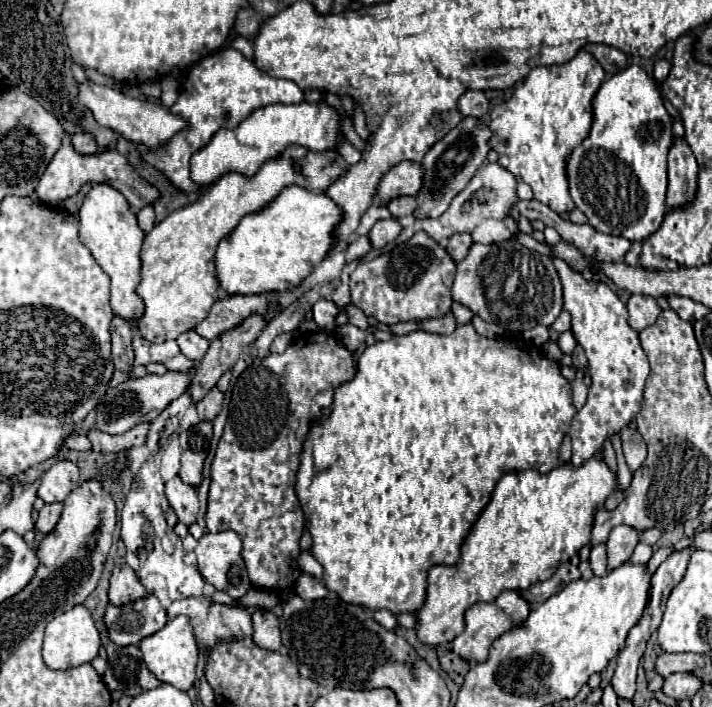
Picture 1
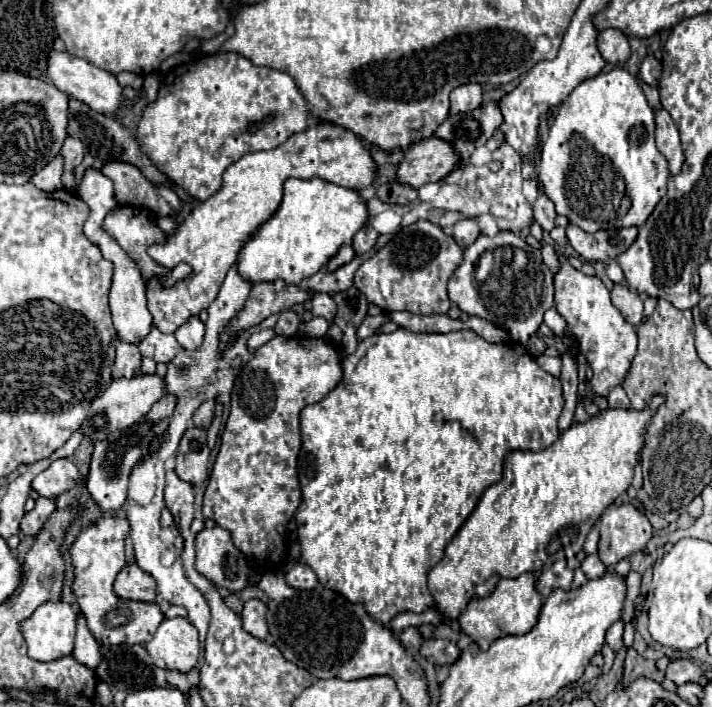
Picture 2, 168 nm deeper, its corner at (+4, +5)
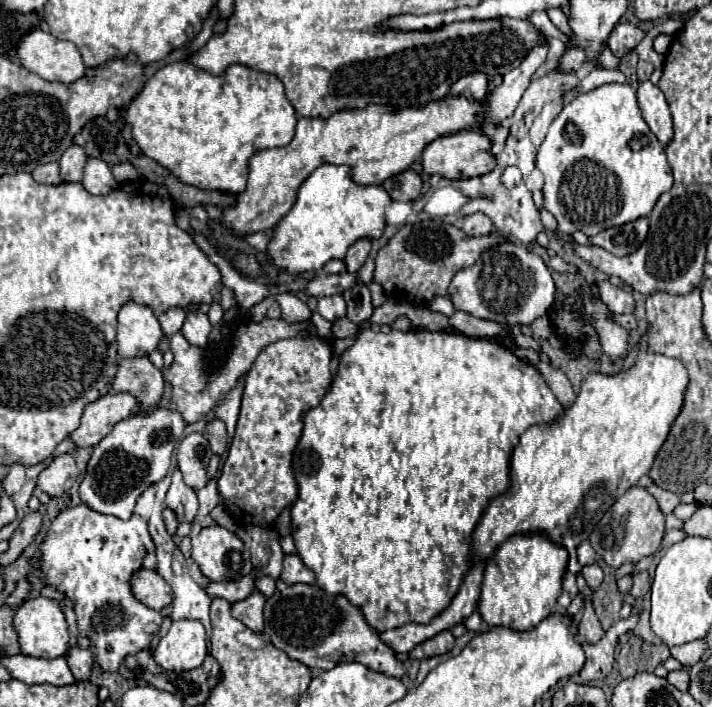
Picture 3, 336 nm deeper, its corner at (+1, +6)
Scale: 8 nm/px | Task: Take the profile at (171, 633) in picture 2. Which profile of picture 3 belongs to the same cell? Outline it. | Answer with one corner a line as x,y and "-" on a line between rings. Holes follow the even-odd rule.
174,621
152,655
164,671
200,667
208,655
204,625
200,621

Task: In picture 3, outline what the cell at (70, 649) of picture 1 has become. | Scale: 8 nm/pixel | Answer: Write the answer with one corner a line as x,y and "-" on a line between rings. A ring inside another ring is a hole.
46,597
26,599
16,609
12,623
18,633
18,647
22,653
32,655
32,657
44,657
44,659
54,659
54,657
60,657
66,653
68,641
70,641
70,631
68,631
64,613
54,599
46,599

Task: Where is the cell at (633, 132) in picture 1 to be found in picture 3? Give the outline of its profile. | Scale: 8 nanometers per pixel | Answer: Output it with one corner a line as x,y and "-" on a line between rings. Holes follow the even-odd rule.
630,83
602,85
566,103
562,113
552,121
542,147
536,151
534,163
544,175
544,209
556,217
558,231
566,235
582,231
592,237
604,229
646,217
658,197
672,187
672,169
666,161
664,145
660,145
646,125
636,101
636,91

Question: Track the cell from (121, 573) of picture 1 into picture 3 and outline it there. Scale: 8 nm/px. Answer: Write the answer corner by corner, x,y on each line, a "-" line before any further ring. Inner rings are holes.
140,569
138,573
134,573
132,591
138,601
142,601
144,605
156,611
168,607
174,599
170,585
156,571
148,571
148,569

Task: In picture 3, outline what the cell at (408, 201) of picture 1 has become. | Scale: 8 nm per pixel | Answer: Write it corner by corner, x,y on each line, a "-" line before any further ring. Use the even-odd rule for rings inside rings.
408,169
382,183
394,201
414,201
422,191
422,179
416,171

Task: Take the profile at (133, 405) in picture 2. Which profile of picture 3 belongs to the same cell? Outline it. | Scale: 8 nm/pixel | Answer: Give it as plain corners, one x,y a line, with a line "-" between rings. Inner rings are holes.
108,393
92,403
86,403
82,423
68,437
76,447
98,445
116,423
138,411
138,401
128,393

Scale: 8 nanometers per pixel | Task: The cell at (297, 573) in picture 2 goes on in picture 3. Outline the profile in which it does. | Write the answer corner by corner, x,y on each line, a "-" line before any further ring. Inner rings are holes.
284,555
280,579
286,585
294,585
294,583
308,583
308,585
312,585
316,581
314,573
302,563
302,559
298,555

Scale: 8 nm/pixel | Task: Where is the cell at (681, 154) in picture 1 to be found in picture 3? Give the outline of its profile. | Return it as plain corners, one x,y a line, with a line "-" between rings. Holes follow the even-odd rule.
640,81
636,89
636,97
644,121
658,137
658,141
666,145
672,139
672,115
664,99
664,93
660,93
660,89
654,83

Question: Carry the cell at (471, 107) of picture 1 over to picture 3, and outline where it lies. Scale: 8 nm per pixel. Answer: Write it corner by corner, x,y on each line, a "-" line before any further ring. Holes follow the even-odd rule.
468,73
452,83
450,95
466,95
468,99
484,99
488,91
488,79
484,73

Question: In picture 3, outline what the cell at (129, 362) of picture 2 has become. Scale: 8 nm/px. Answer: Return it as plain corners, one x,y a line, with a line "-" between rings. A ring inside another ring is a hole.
148,357
122,359
112,381
114,393
130,393
138,401
136,413
150,413
162,399
164,379
162,371
156,369

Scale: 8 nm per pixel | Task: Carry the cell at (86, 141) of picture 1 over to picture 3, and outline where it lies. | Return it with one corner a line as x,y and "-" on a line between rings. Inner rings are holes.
72,145
68,147
58,165
60,165
60,179
62,181
82,181
82,171
84,171
84,165
86,165
86,153
84,149
80,149
78,145

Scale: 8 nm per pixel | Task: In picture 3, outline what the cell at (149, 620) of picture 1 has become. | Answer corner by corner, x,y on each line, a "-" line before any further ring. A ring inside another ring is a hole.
86,505
66,507
52,519
50,531
38,549
42,557
42,573
46,577
46,583
62,591
74,607
78,621
78,643
94,651
94,661
104,671
118,671
124,657
148,649
150,641
160,631
162,615
140,603
134,597
128,583
128,577
132,577
142,567
144,555
154,551
154,541
150,537
146,519
134,513
128,521
122,521
114,515
102,515
98,511
92,511

